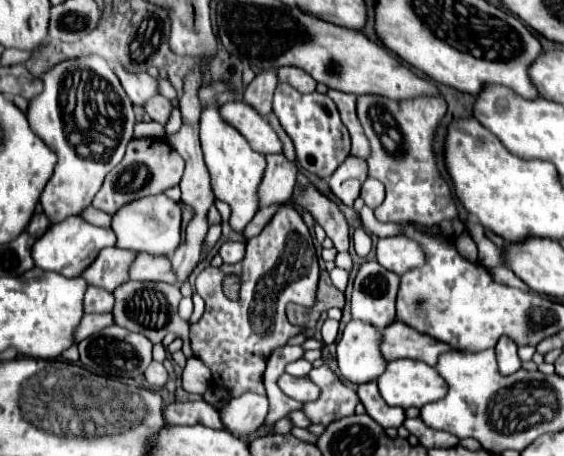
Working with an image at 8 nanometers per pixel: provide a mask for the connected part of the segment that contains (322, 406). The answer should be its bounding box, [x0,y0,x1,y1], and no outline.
[303,365,359,425]

